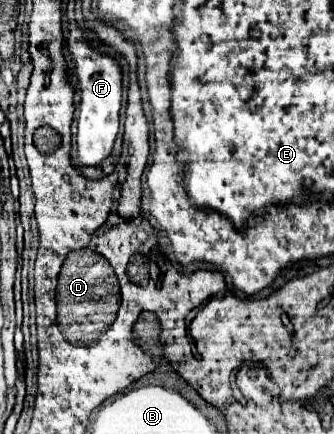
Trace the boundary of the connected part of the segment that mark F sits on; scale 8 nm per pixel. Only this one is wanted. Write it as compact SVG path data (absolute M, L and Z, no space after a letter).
M78 28L72 30L68 44L72 62L76 64L74 76L80 88L80 114L78 114L78 160L84 166L100 166L112 152L118 136L118 110L122 104L122 68L112 58L102 58L96 50L88 48Z

